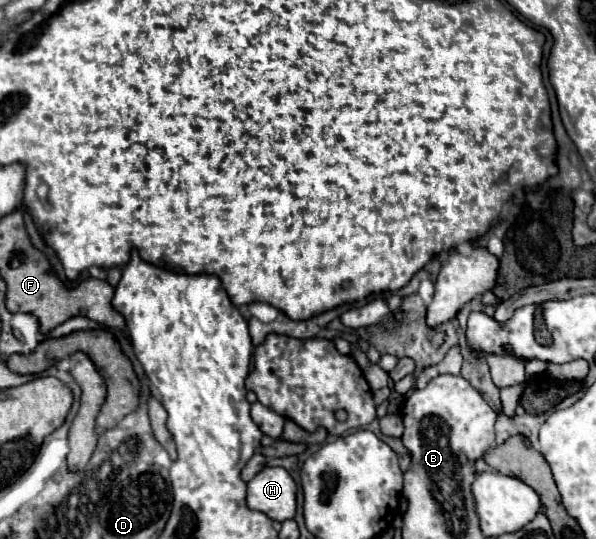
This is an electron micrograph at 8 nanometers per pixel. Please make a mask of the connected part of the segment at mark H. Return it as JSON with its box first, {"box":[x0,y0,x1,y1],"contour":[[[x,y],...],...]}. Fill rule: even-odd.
{"box":[248,467,296,521],"contour":[[[264,467],[248,483],[248,507],[266,513],[274,521],[294,519],[296,483],[282,467]]]}

